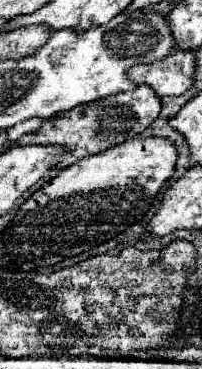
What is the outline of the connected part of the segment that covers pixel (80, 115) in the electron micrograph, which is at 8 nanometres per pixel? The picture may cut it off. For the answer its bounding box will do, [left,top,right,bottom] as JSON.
[18,85,162,155]

